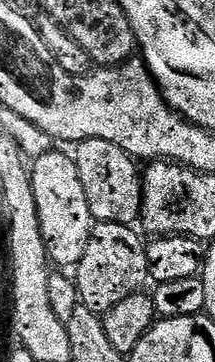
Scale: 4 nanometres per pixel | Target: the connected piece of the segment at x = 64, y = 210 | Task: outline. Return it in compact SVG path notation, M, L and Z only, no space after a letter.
M51 152L35 159L30 166L34 200L37 201L38 220L45 240L48 257L57 267L74 268L86 252L86 244L92 235L94 219L86 200L86 188L82 188L82 176L78 176L75 157Z

